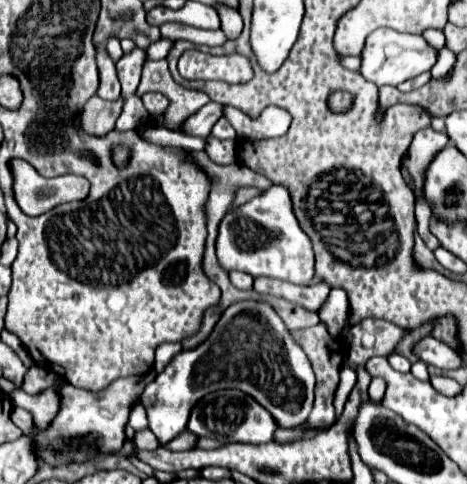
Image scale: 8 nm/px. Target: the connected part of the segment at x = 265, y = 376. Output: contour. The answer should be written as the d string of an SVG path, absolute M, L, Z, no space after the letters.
M235 302L227 310L223 310L209 338L191 350L181 350L165 366L165 370L145 388L143 406L147 408L149 428L159 438L161 444L171 442L181 430L185 430L189 412L197 404L197 400L201 400L209 392L223 388L235 388L245 392L247 396L253 396L257 402L263 404L263 408L267 408L273 414L277 424L283 428L297 428L307 422L313 408L313 388L315 388L313 368L309 364L307 354L295 342L293 334L287 330L283 320L277 318L277 312L241 312L241 302Z

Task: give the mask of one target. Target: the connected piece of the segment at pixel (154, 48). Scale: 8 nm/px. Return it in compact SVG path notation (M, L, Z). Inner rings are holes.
M161 38L159 42L153 42L149 48L147 48L147 60L161 60L169 54L169 50L173 48L175 40L167 40L167 38Z

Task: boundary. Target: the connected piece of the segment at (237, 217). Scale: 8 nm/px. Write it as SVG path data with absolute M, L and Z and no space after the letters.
M271 186L235 212L227 212L219 226L217 258L227 270L241 270L257 276L271 276L293 284L307 284L313 278L313 244L301 230L287 188Z

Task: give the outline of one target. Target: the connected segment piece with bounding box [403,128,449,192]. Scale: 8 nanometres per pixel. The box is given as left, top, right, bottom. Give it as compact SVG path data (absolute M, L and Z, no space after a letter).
M423 128L413 136L411 150L407 152L407 158L403 164L415 182L415 192L421 192L421 188L423 188L425 166L429 166L433 156L441 148L445 148L447 142L449 142L449 136L445 136L445 132L437 132L433 128Z

